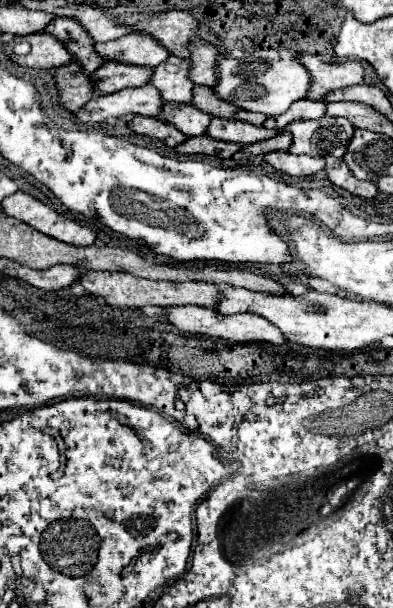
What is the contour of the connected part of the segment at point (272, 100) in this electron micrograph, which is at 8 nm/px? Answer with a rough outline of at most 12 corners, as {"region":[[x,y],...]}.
{"region":[[300,52],[222,58],[214,90],[238,108],[280,116],[306,98]]}

